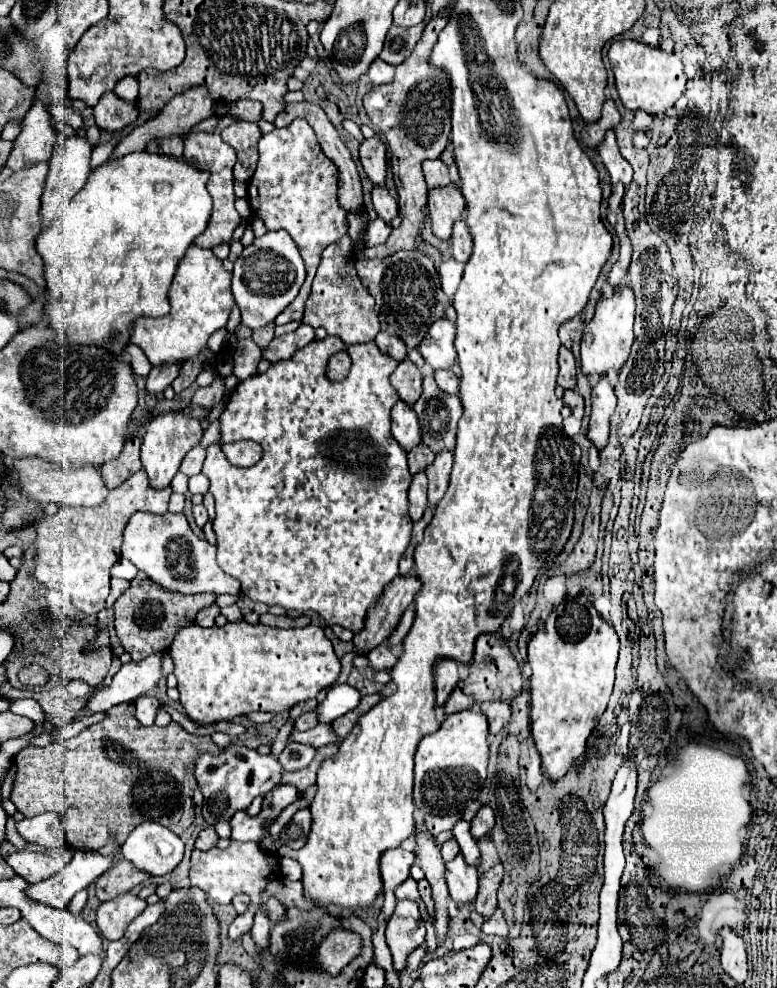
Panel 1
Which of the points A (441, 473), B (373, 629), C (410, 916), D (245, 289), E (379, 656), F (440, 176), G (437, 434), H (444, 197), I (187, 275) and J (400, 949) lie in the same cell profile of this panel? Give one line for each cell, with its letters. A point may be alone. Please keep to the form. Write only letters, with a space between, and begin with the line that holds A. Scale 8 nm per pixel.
A
B
C J
D
E
F
G
H
I

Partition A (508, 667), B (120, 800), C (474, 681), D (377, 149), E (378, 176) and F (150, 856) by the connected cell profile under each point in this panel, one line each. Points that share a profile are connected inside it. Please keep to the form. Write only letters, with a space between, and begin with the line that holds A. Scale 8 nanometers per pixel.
A C
B
D E
F

